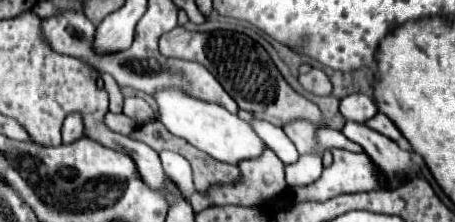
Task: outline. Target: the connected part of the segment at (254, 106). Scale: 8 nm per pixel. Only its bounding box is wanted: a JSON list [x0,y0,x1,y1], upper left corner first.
[158,27,326,129]

